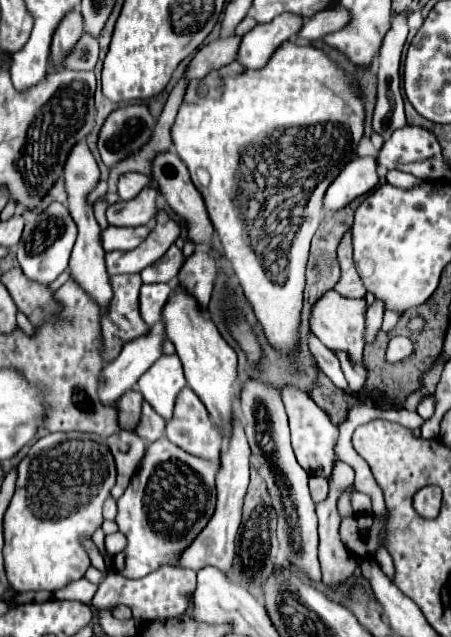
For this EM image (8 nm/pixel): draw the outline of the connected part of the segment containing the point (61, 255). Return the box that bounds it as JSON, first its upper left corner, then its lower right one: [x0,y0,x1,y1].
[16,203,76,285]

